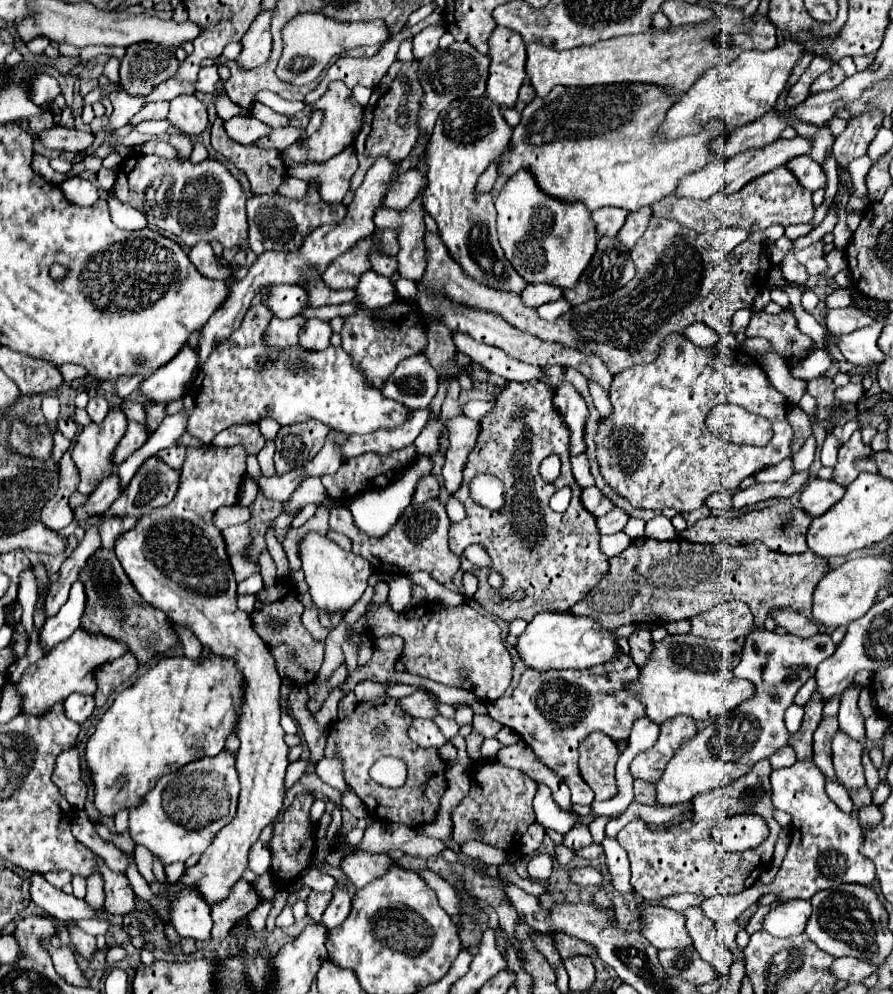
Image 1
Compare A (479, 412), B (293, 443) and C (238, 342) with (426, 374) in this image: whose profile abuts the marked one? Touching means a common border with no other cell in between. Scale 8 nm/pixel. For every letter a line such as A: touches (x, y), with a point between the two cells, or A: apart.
A: apart
B: apart
C: touches (393, 399)

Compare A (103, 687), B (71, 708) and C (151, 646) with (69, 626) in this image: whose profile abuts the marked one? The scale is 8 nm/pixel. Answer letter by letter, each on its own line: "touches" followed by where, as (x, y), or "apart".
A: apart
B: apart
C: touches (86, 601)

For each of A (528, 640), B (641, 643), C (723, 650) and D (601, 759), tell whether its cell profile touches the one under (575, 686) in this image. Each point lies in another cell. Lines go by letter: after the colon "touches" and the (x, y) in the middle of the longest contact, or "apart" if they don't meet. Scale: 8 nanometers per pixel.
A: touches (574, 668)
B: touches (634, 662)
C: touches (638, 694)
D: touches (577, 756)

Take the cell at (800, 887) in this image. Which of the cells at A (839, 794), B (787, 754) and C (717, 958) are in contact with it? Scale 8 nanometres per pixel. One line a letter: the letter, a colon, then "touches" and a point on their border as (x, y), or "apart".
A: touches (835, 801)
B: touches (785, 766)
C: touches (708, 916)

